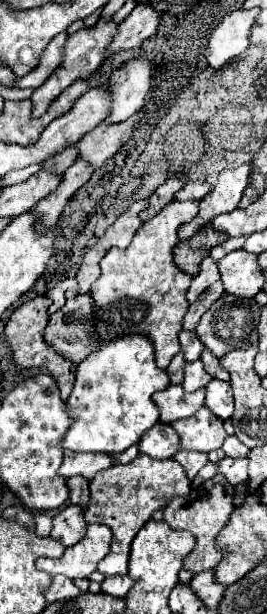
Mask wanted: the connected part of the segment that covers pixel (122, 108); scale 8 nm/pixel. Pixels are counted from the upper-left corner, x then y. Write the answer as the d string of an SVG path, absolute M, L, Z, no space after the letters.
M136 57L112 71L112 109L106 123L120 123L134 115L142 105L152 87L154 65L146 57Z

